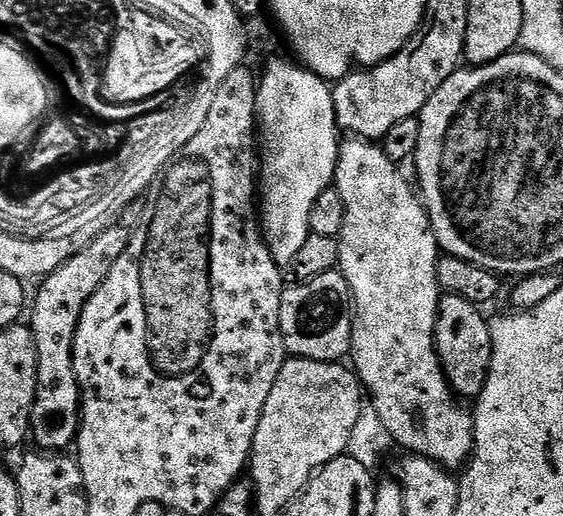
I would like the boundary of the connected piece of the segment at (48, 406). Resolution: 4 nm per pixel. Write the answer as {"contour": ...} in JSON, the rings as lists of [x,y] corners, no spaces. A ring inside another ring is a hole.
{"contour":[[[100,230],[86,246],[71,254],[56,271],[49,273],[38,284],[35,304],[30,304],[29,326],[35,338],[37,377],[35,396],[31,406],[30,438],[40,443],[47,453],[59,453],[74,444],[81,422],[81,392],[73,369],[73,341],[79,312],[88,296],[97,290],[107,276],[114,259],[127,246],[128,232]]]}

